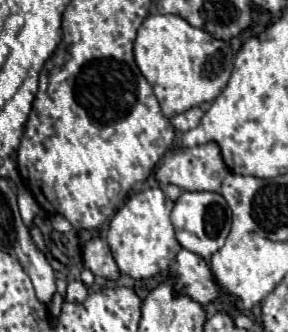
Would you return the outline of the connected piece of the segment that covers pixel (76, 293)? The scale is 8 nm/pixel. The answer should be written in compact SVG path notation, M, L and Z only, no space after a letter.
M71 280L69 284L67 284L67 294L65 294L65 300L69 300L69 302L83 302L85 298L87 298L87 288L85 288L85 284L81 282L81 280Z

